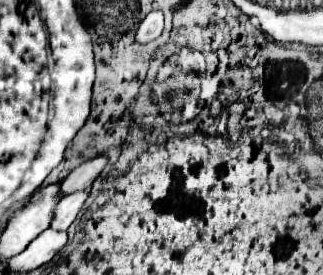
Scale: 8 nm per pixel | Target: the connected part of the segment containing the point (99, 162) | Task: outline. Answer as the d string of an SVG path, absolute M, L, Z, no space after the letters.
M99 153L91 159L87 159L85 163L81 163L77 169L73 169L69 173L67 179L63 179L63 195L69 195L77 189L87 189L93 185L93 181L101 175L101 171L105 169L109 157L105 153Z

